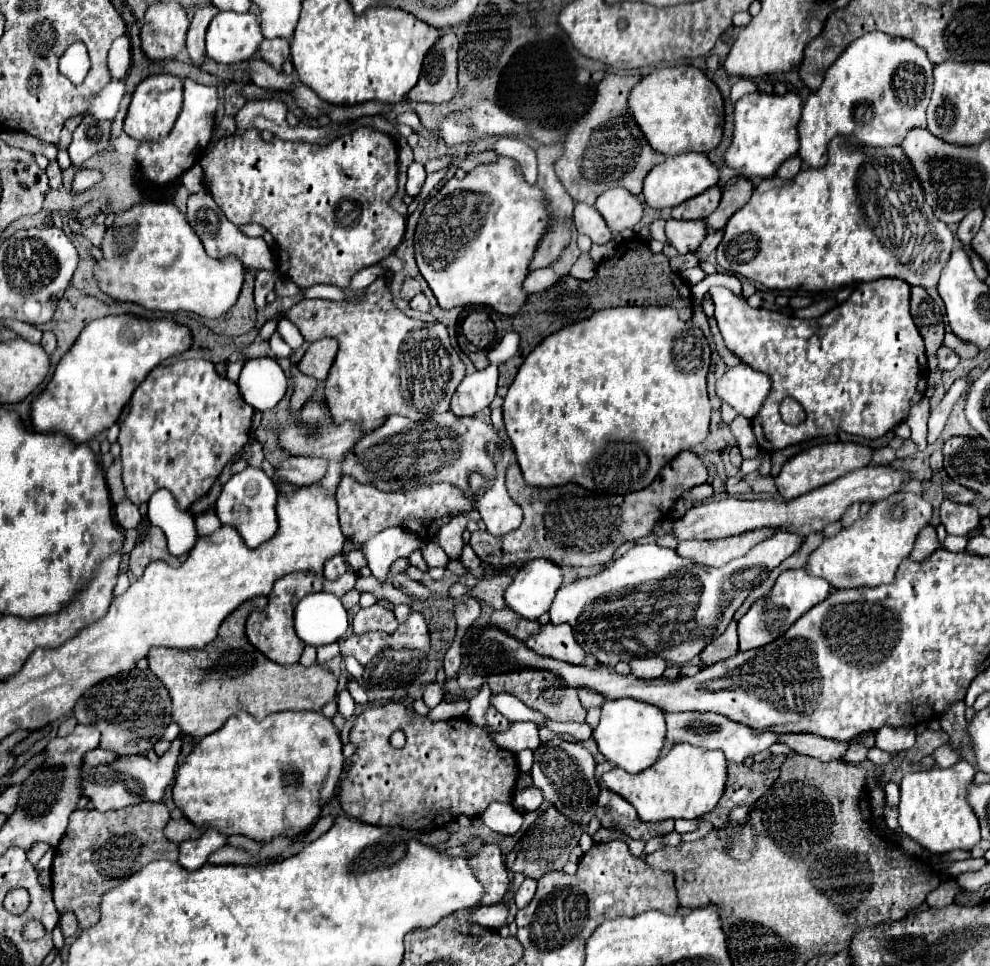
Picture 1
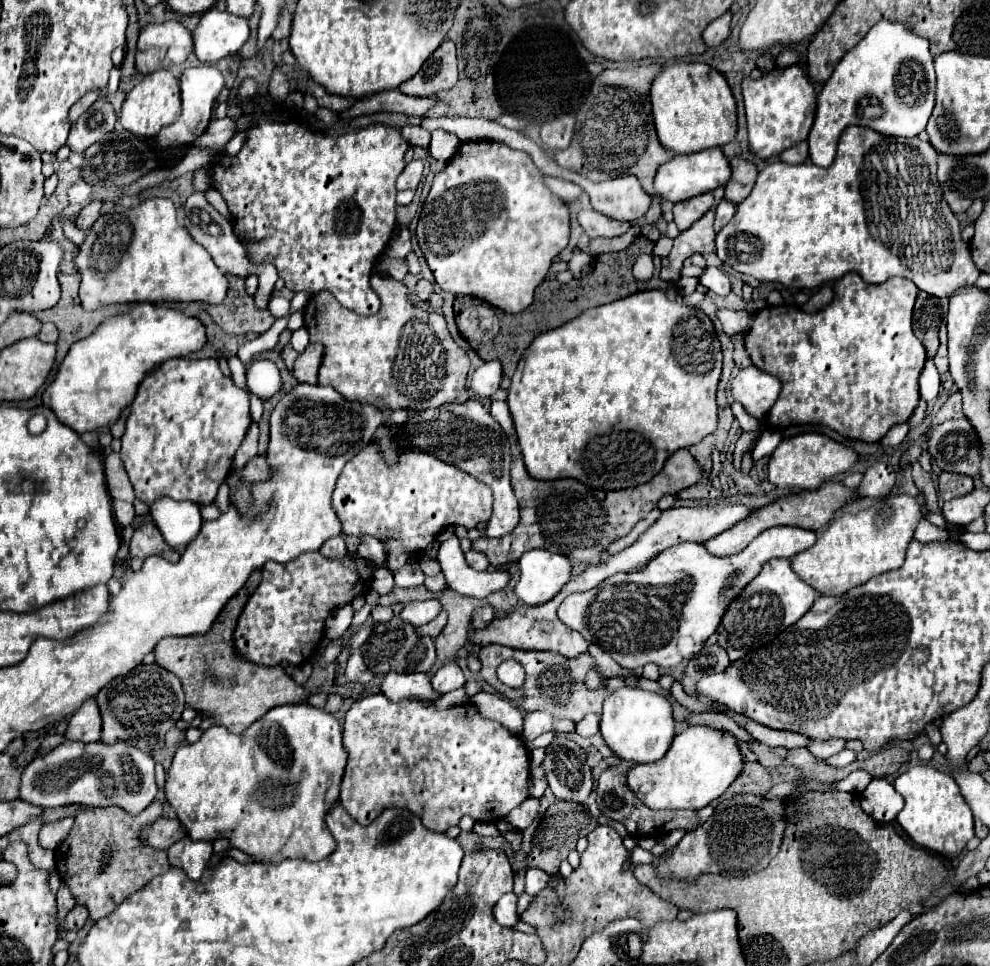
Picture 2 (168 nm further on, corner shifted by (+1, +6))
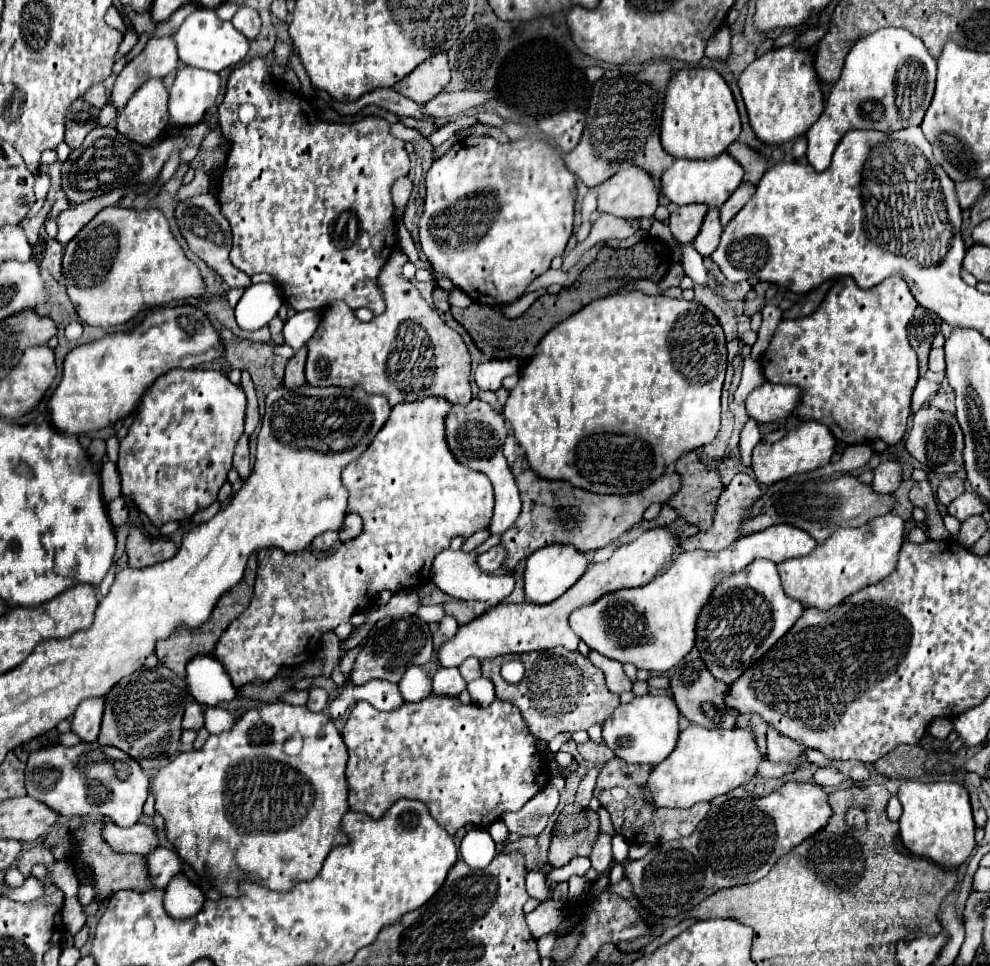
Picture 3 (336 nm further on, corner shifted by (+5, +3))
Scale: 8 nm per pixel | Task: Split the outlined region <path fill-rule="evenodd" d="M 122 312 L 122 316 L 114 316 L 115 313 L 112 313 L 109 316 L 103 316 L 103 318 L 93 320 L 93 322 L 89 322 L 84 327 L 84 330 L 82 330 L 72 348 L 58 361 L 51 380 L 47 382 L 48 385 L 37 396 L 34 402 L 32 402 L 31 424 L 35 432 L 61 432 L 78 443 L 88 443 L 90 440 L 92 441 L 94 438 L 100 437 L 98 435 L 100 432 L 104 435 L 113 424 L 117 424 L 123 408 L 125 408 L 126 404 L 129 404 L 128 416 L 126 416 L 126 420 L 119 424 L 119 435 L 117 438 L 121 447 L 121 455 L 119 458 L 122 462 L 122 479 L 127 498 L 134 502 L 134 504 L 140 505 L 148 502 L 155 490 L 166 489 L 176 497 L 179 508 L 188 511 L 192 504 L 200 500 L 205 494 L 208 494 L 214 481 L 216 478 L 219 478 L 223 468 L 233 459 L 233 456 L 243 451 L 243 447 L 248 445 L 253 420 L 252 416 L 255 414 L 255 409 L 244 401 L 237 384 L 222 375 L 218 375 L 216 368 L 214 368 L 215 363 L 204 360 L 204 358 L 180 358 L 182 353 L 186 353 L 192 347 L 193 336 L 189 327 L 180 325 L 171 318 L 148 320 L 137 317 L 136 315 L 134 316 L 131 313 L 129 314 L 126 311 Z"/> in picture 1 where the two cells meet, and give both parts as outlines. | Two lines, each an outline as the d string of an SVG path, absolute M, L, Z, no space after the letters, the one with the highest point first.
M122 312L122 316L114 316L115 313L112 313L89 322L72 348L58 361L48 385L31 404L31 424L35 432L61 432L78 443L88 443L100 437L100 432L102 435L106 434L113 424L117 424L123 408L146 375L164 360L182 355L192 347L193 336L189 327L180 325L171 318L148 320Z
M176 355L175 357L172 356L160 363L159 366L155 366L150 374L146 375L145 380L138 385L136 391L132 393L131 399L128 403L130 406L128 416L126 416L126 420L119 424L119 435L117 441L121 447L121 455L119 458L122 462L123 485L125 486L127 498L134 502L134 504L144 504L144 502L146 503L150 500L155 490L166 489L176 497L179 508L184 511L188 511L192 504L194 504L197 500L200 500L200 498L202 498L205 494L208 494L210 488L212 488L212 485L214 484L214 481L216 478L219 478L223 468L231 459L233 459L233 456L238 454L240 451L243 451L243 447L248 445L253 420L252 416L255 414L255 409L244 401L237 384L222 375L218 375L214 365L215 363L209 362L209 360L204 360L204 358L185 359L180 358L180 355Z

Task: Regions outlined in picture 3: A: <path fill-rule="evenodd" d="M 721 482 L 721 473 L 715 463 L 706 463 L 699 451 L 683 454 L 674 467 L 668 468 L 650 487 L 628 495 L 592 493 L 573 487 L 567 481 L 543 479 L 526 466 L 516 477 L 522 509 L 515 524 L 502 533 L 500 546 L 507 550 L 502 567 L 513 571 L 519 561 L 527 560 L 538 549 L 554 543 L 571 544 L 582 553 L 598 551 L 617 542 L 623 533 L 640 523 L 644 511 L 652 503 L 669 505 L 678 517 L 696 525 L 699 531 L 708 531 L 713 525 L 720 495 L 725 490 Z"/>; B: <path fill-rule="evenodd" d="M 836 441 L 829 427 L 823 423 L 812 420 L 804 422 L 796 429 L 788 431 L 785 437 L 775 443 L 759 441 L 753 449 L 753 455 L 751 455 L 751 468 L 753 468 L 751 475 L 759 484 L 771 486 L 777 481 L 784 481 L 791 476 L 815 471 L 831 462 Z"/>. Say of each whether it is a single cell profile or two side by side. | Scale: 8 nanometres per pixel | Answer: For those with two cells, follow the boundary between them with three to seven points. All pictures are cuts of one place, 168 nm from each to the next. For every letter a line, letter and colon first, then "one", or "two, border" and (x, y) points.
A: two, border (674, 466), (681, 484), (677, 492), (665, 503)
B: one

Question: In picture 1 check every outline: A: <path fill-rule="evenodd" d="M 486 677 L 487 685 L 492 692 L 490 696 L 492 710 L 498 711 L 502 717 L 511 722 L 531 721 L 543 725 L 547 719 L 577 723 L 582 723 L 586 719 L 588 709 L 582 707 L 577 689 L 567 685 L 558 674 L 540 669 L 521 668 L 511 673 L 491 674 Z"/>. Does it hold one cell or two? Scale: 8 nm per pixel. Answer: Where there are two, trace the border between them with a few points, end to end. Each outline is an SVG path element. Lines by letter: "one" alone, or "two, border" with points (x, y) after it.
A: two, border (492, 693), (507, 692), (514, 695), (525, 705), (540, 711), (547, 718)

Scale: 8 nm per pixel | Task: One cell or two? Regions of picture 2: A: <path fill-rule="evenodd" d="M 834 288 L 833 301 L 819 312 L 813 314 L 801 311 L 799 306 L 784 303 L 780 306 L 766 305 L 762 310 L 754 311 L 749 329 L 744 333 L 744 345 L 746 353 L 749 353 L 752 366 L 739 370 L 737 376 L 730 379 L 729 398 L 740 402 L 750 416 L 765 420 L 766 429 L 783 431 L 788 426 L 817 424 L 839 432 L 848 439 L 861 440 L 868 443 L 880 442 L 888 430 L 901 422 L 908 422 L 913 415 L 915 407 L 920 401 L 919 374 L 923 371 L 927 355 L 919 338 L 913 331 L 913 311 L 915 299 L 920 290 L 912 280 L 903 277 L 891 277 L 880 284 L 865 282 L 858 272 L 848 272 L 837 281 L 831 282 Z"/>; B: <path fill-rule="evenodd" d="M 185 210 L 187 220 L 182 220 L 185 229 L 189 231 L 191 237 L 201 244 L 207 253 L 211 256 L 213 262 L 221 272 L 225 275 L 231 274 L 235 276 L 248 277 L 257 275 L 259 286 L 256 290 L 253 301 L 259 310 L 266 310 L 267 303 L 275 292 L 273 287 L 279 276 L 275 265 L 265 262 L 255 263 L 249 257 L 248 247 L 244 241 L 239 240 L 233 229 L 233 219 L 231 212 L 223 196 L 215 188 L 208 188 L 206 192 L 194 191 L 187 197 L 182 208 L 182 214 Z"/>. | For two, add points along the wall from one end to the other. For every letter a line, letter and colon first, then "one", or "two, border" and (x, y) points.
A: two, border (752, 365), (756, 365), (772, 374), (780, 382), (778, 395), (765, 413), (764, 418)
B: two, border (206, 192), (206, 199), (225, 218), (232, 221)

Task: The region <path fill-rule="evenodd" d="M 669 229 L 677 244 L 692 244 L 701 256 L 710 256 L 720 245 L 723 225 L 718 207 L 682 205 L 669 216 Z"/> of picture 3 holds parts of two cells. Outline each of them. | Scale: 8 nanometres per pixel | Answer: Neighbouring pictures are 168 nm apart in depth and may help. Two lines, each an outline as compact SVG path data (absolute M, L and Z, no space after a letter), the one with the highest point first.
M705 204L682 205L669 216L669 229L677 244L692 244L699 230L709 206Z
M709 207L701 230L699 230L697 238L692 241L692 247L695 247L701 256L710 256L720 245L723 229L724 227L720 222L719 208Z

